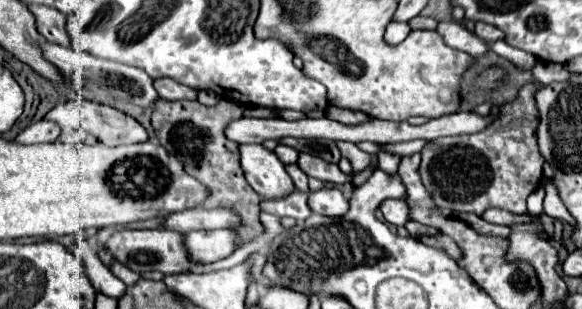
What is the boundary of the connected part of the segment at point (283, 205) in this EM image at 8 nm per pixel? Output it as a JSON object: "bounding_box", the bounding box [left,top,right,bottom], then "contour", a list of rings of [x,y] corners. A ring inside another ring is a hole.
{"bounding_box":[260,191,312,221],"contour":[[[292,191],[290,195],[280,197],[280,199],[262,199],[260,207],[262,207],[262,211],[278,215],[278,217],[294,217],[298,221],[304,221],[312,213],[306,197],[308,197],[308,193]]]}

